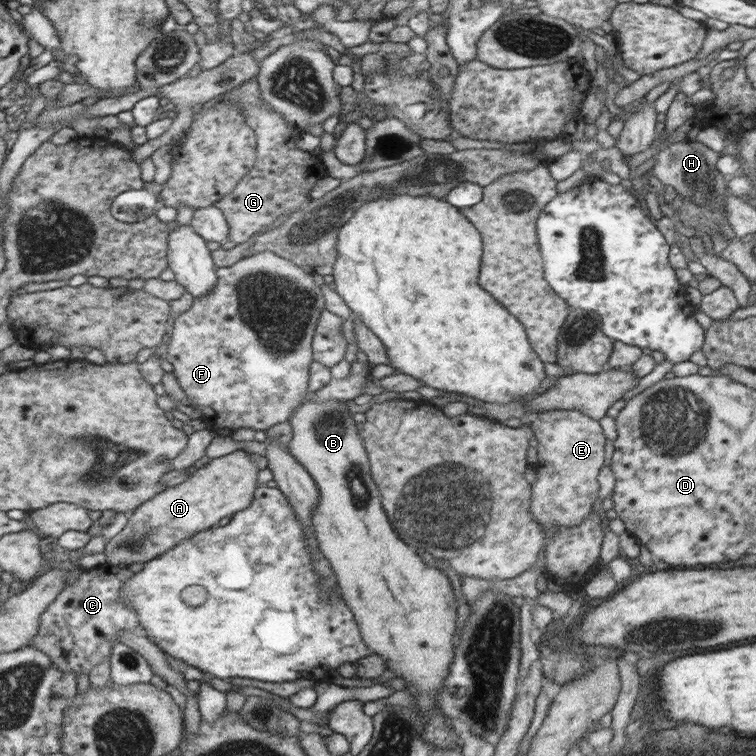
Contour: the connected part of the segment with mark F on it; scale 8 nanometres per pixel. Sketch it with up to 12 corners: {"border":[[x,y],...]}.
{"border":[[265,251],[175,317],[191,406],[268,430],[309,400],[324,306]]}

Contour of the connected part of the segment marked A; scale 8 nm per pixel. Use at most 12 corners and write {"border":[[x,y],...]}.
{"border":[[238,450],[128,514],[108,565],[146,563],[248,508],[258,464]]}

